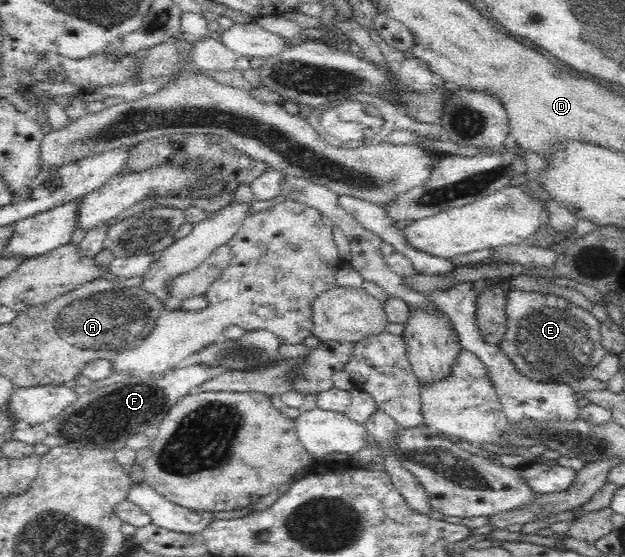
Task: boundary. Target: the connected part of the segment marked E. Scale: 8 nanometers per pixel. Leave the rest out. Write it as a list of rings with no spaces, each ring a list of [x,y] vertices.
[[[506,287],[504,304],[506,327],[499,351],[505,353],[519,375],[535,383],[567,384],[572,381],[593,378],[595,367],[608,354],[602,344],[601,322],[580,306],[575,306],[566,298],[553,293],[525,291]]]

